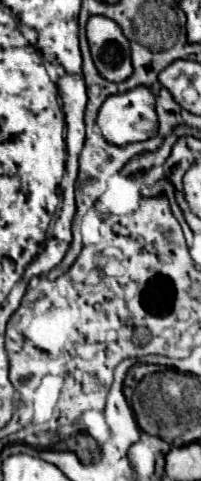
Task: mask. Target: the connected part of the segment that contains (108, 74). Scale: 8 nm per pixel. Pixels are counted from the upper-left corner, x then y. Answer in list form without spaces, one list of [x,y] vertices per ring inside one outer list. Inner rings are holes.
[[[92,16],[86,30],[92,60],[100,76],[110,82],[124,82],[124,78],[130,78],[130,42],[122,34],[120,26],[106,16]]]

